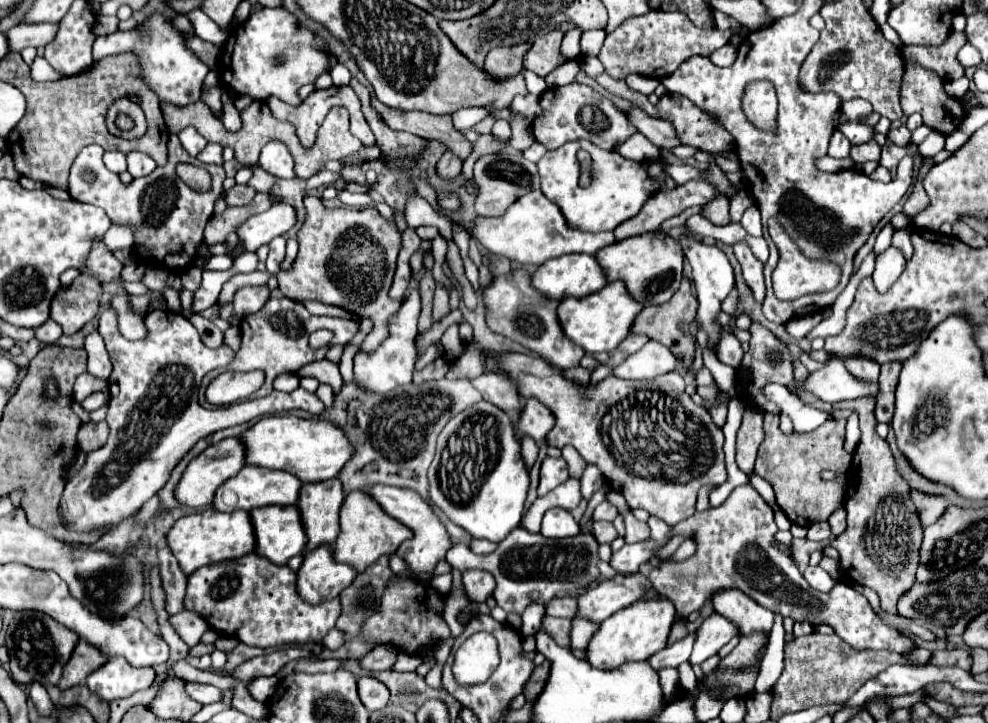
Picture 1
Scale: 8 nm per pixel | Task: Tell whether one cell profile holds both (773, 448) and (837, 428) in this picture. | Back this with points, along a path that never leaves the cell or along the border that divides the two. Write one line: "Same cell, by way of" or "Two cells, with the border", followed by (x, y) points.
Same cell, by way of (805, 440)

